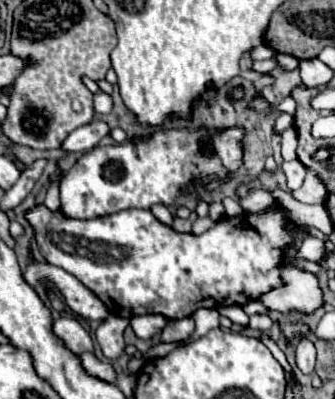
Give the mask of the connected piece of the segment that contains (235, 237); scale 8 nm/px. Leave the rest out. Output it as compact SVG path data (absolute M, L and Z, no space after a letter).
M274 201L262 213L242 213L236 217L224 215L202 235L178 233L160 223L150 209L126 209L108 217L76 221L64 217L60 211L52 213L44 205L36 205L32 211L28 211L26 219L36 229L36 243L44 259L72 273L108 307L110 313L124 319L136 315L162 315L168 321L176 321L192 317L200 307L222 309L228 305L260 301L264 293L282 287L280 269L286 253L298 251L302 241L310 237L310 233L302 227L296 229L296 237L292 237L292 221L278 201Z

